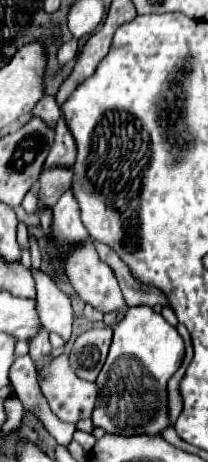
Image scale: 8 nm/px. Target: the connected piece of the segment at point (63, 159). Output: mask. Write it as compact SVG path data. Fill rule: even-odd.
M61 115L57 125L55 125L55 143L49 151L49 157L45 161L45 167L51 165L61 165L61 167L71 167L75 163L75 155L77 155L77 145L73 135L69 135L69 127L65 123L65 117ZM55 145L59 151L55 151Z

